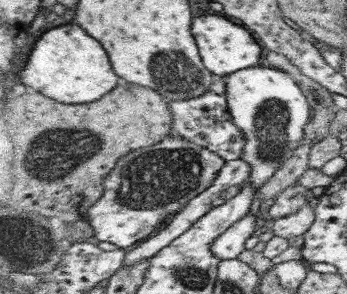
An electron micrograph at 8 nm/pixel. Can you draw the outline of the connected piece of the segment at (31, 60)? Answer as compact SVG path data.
M78 25L51 28L41 34L18 77L28 90L38 90L56 101L67 104L88 104L109 94L118 86L108 51Z

